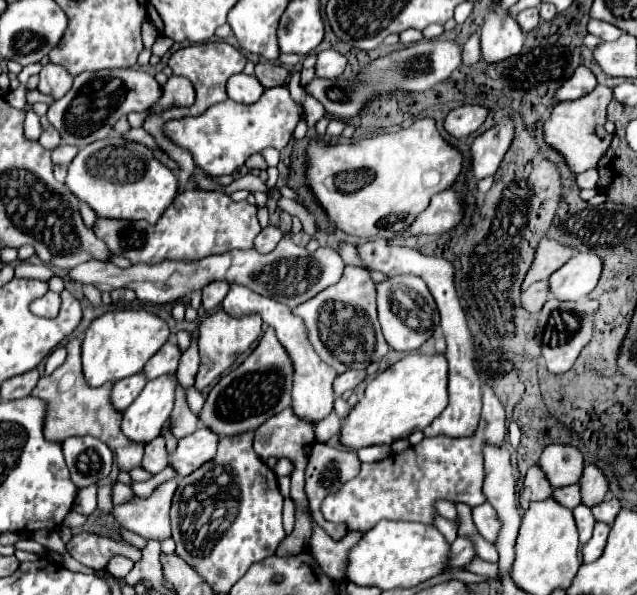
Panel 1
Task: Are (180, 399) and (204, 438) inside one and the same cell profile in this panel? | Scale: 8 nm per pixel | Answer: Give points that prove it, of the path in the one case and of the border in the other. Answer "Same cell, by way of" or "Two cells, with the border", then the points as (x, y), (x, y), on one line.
Two cells, with the border (178, 440), (185, 437), (185, 435), (194, 433), (198, 428), (201, 427)

